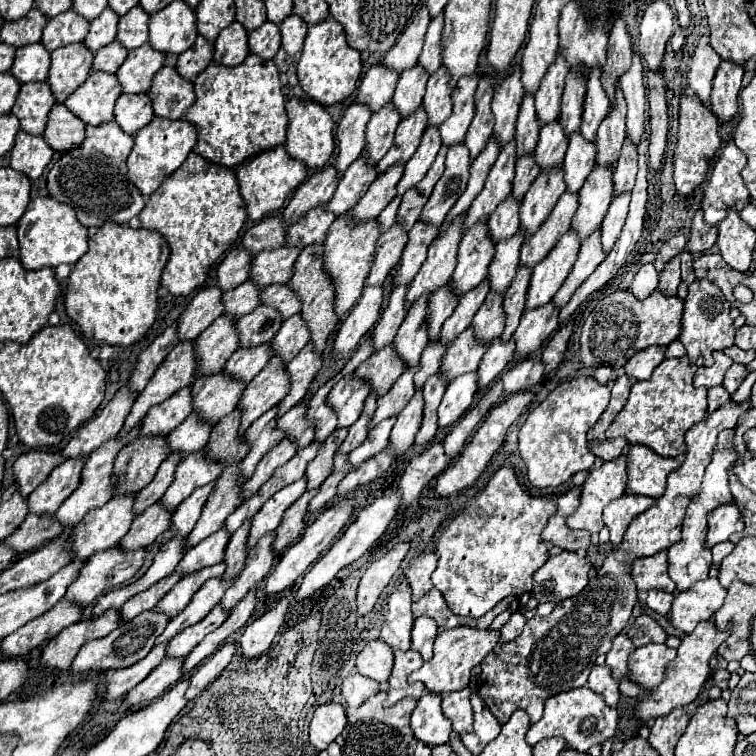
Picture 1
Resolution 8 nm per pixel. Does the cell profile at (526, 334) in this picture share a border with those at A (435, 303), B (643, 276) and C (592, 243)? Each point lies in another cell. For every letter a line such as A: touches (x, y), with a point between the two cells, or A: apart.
A: apart
B: apart
C: touches (556, 304)

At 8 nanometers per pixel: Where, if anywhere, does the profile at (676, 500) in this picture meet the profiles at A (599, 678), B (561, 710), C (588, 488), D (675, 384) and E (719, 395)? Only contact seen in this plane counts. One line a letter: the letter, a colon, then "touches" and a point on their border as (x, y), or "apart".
A: touches (589, 674)
B: touches (552, 696)
C: apart
D: touches (686, 432)
E: touches (719, 407)

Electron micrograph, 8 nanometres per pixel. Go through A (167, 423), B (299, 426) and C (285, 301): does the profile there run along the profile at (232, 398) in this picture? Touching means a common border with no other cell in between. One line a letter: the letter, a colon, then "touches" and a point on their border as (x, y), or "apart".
A: touches (192, 398)
B: apart
C: apart

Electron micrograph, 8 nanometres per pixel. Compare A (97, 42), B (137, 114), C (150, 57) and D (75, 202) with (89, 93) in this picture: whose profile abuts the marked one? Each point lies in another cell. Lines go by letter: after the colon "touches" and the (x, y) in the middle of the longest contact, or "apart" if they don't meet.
A: apart
B: touches (114, 106)
C: touches (118, 83)
D: touches (100, 124)

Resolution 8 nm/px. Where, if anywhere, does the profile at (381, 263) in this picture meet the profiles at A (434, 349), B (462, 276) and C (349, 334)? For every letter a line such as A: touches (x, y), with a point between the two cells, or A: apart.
A: apart
B: apart
C: touches (373, 285)

